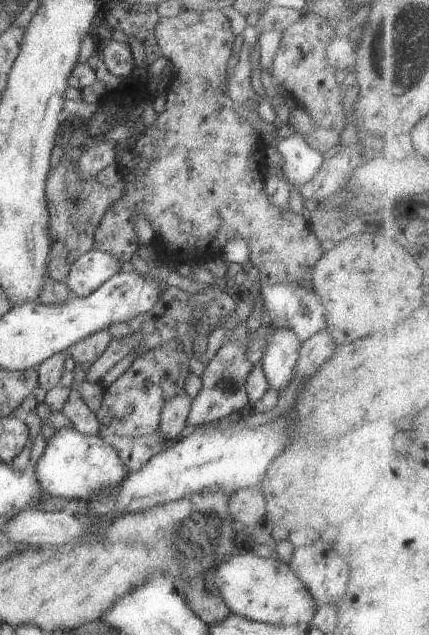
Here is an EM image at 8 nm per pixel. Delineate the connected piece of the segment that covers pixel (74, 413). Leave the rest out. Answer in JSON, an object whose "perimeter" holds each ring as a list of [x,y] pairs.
{"perimeter":[[[76,366],[73,369],[74,382],[69,385],[71,390],[68,400],[65,402],[61,412],[72,422],[81,434],[87,436],[98,436],[101,425],[97,415],[92,412],[80,396],[80,385],[86,380],[86,372],[82,366]]]}

